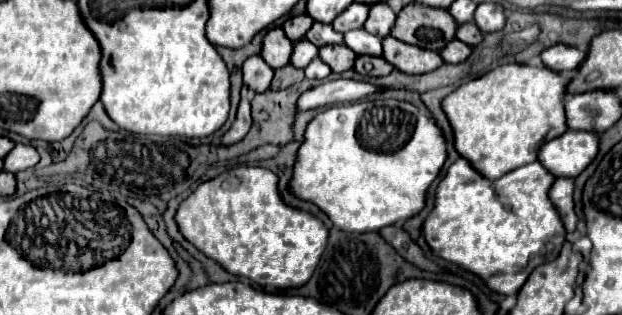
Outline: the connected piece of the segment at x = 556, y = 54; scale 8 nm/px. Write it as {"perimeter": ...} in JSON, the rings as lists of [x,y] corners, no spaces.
{"perimeter":[[[551,46],[541,52],[541,62],[545,68],[561,74],[573,74],[577,70],[577,64],[581,64],[581,58],[585,60],[585,52],[571,48],[571,46]]]}

